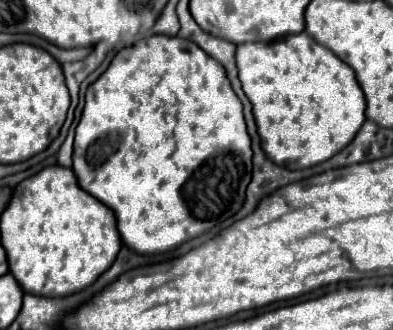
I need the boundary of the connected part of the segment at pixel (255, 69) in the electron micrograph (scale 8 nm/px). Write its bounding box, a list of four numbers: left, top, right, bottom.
[235,32,365,170]

